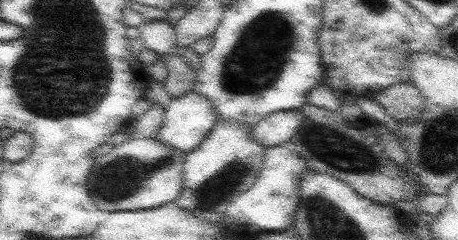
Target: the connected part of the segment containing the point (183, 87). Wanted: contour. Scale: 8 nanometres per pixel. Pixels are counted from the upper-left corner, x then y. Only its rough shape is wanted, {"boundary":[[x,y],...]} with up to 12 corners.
{"boundary":[[176,52],[162,56],[168,68],[164,80],[170,98],[190,92],[196,70]]}

